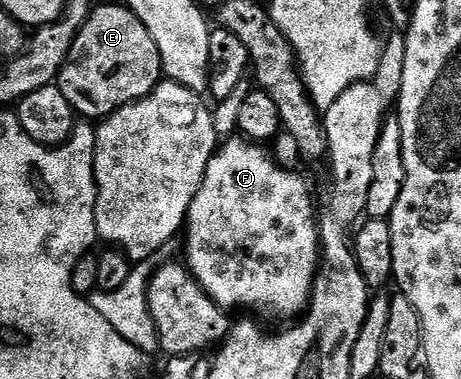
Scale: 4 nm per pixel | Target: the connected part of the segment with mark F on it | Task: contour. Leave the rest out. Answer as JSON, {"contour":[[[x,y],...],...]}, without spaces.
{"contour":[[[246,138],[224,139],[216,147],[201,190],[197,190],[187,211],[185,266],[221,309],[244,308],[247,311],[244,313],[259,318],[268,316],[271,320],[291,322],[306,313],[319,274],[321,245],[317,204],[310,186],[297,173],[282,168],[263,148],[266,147]]]}

